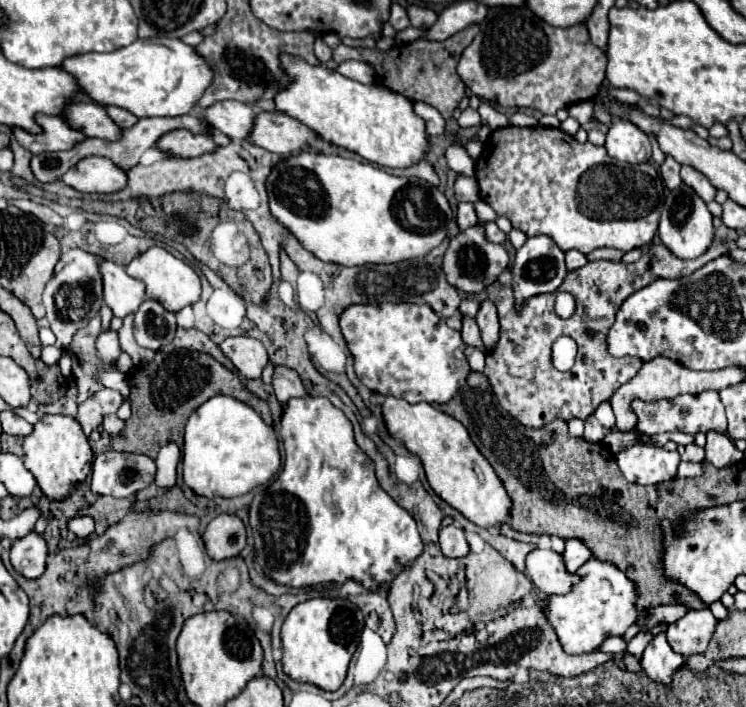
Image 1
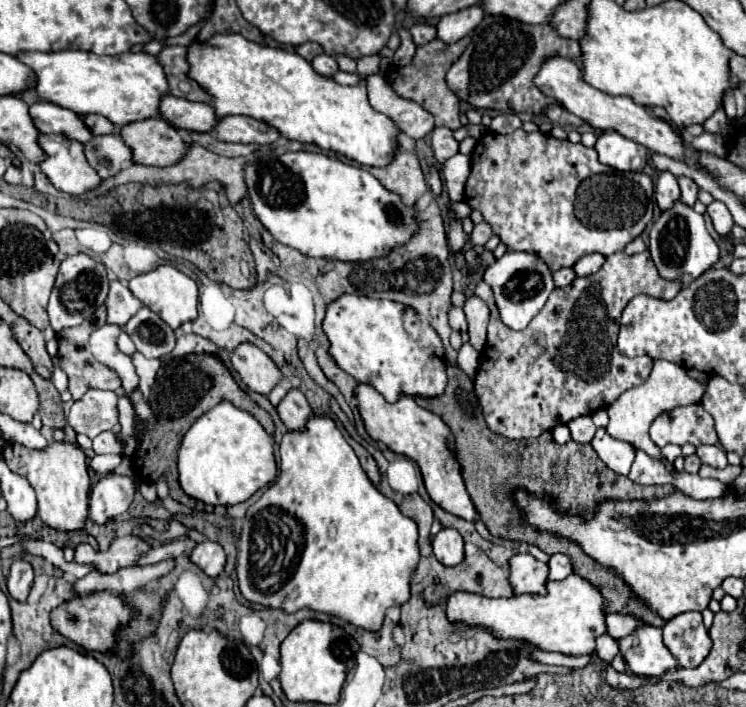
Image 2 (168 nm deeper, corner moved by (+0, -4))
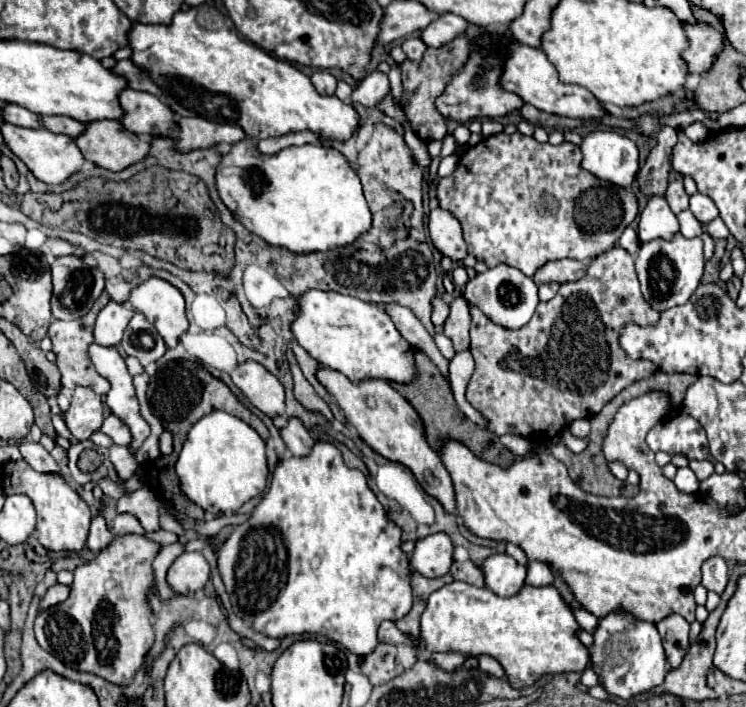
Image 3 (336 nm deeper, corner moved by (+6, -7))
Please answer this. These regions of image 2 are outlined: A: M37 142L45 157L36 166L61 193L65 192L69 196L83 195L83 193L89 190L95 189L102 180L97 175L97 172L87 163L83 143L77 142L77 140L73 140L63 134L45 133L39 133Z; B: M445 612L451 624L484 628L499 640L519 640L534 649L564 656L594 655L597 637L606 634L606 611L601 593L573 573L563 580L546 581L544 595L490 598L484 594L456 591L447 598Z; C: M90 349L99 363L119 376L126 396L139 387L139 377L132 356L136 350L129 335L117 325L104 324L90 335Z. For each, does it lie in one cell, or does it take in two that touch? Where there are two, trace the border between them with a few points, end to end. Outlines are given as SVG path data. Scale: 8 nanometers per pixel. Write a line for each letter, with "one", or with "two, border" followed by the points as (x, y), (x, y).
A: one
B: one
C: two, border (122, 331), (118, 336), (116, 345), (120, 351), (131, 357)

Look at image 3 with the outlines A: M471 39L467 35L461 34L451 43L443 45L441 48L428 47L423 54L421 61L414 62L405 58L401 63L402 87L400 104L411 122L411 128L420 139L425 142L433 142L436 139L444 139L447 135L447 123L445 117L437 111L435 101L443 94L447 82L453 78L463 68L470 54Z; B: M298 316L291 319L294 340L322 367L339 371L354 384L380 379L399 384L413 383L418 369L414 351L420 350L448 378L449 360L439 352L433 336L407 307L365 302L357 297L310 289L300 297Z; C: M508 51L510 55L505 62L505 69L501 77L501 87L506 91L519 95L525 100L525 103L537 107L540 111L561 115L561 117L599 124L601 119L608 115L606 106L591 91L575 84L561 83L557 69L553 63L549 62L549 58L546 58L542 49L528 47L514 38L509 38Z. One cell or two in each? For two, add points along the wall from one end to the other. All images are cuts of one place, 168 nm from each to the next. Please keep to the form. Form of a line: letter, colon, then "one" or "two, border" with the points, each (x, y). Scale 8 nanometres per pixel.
A: one
B: two, border (380, 304), (379, 306), (392, 320), (398, 332), (416, 349)
C: one

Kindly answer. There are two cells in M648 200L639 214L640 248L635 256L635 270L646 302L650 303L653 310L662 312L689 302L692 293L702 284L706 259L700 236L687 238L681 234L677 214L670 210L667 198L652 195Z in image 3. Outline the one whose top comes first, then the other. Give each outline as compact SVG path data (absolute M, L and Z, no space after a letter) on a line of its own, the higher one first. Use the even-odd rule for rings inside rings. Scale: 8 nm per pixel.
M652 195L648 200L639 214L640 243L647 243L658 238L671 239L672 235L680 232L677 214L670 210L667 198L663 195Z
M681 232L672 235L668 240L658 238L640 243L638 255L635 256L635 270L643 297L653 310L662 312L689 302L692 293L702 284L701 278L706 266L703 247L700 236L687 238Z

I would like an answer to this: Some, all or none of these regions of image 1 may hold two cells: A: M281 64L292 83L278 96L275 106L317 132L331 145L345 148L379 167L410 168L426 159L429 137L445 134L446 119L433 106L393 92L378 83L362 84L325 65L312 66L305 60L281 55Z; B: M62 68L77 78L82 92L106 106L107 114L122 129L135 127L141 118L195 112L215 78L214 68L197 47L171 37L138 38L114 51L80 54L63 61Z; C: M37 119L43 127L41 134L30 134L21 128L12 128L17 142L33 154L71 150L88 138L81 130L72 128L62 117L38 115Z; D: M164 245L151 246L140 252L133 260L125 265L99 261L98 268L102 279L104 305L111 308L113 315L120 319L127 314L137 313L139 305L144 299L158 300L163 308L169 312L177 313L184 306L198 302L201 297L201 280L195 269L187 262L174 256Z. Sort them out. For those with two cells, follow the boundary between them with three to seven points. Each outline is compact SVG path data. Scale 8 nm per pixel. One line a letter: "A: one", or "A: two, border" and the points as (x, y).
A: two, border (414, 101), (414, 111), (425, 122), (426, 131), (430, 136)
B: two, border (106, 107), (108, 105), (117, 105), (126, 108), (139, 119)
C: one
D: two, border (125, 266), (124, 269), (143, 284), (147, 297)

